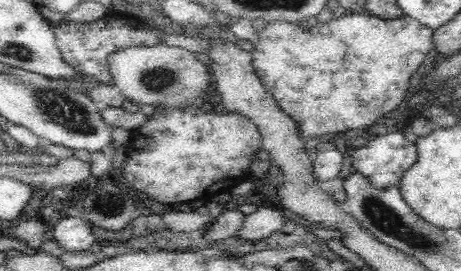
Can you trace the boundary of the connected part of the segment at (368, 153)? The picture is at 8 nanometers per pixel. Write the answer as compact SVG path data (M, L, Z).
M392 132L386 136L376 136L363 148L358 148L352 160L354 173L364 177L372 189L382 191L382 193L388 191L389 187L396 187L400 190L403 186L404 176L418 162L419 156L416 144L406 140L404 135L403 132Z

